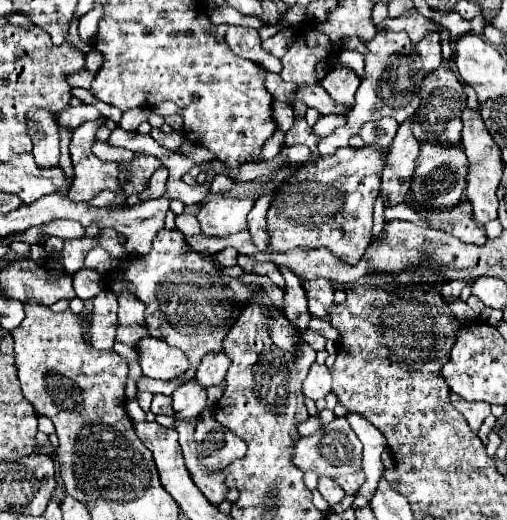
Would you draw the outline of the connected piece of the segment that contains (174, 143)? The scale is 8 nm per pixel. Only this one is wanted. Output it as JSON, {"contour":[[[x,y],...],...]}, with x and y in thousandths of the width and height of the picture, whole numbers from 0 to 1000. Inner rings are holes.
{"contour":[[[304,246],[304,250],[296,254],[296,262],[300,262],[316,281],[323,281],[323,285],[335,288],[335,292],[347,292],[347,285],[359,277],[359,258],[351,258],[351,254],[320,258],[312,246]]]}

